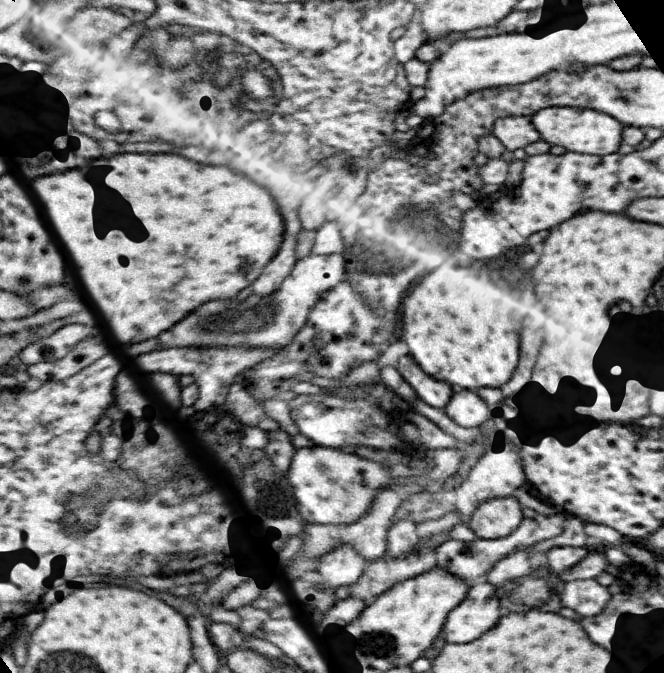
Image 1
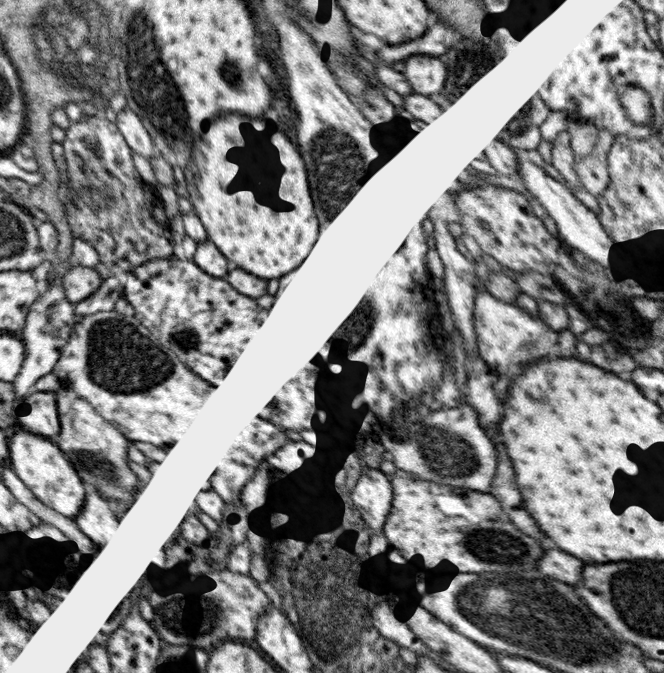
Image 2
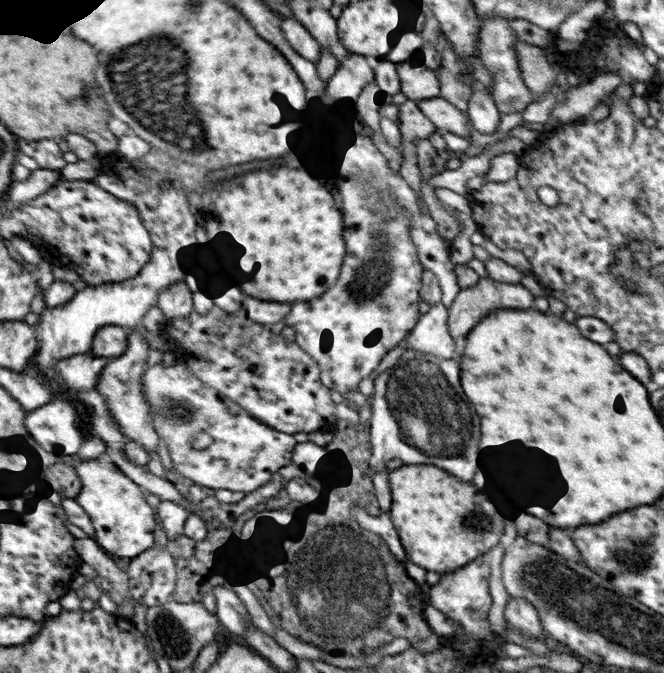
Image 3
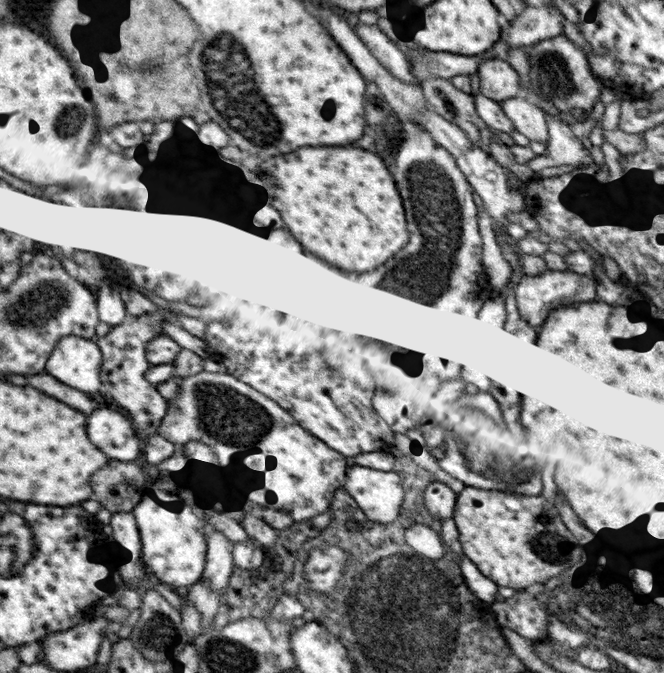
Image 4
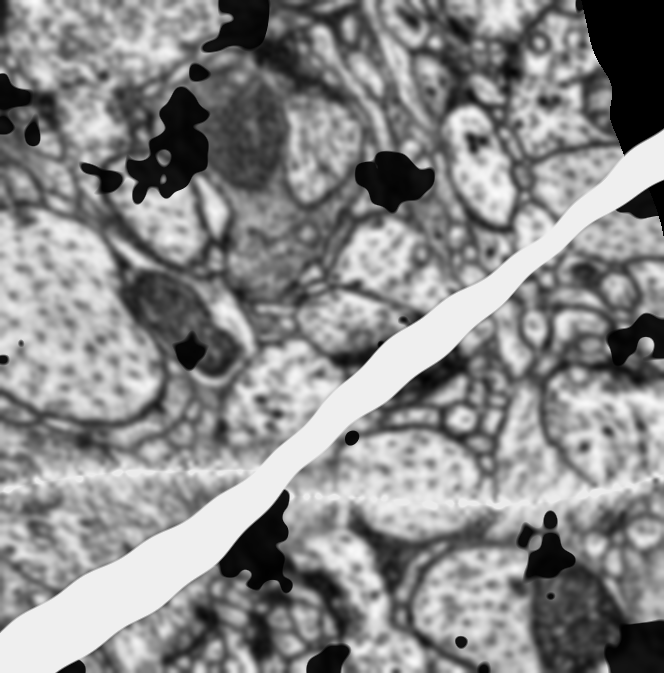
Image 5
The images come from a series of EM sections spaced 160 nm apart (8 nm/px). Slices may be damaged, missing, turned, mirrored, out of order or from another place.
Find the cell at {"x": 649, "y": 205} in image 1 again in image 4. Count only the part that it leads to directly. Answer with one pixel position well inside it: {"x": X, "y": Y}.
{"x": 395, "y": 59}

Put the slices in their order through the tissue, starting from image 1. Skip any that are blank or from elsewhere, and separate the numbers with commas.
1, 5, 3, 4, 2

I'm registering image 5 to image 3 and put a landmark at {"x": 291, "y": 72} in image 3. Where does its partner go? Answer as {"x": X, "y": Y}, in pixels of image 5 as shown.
{"x": 428, "y": 635}

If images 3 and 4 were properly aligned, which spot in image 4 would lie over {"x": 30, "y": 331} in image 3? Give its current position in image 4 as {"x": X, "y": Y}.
{"x": 87, "y": 348}

